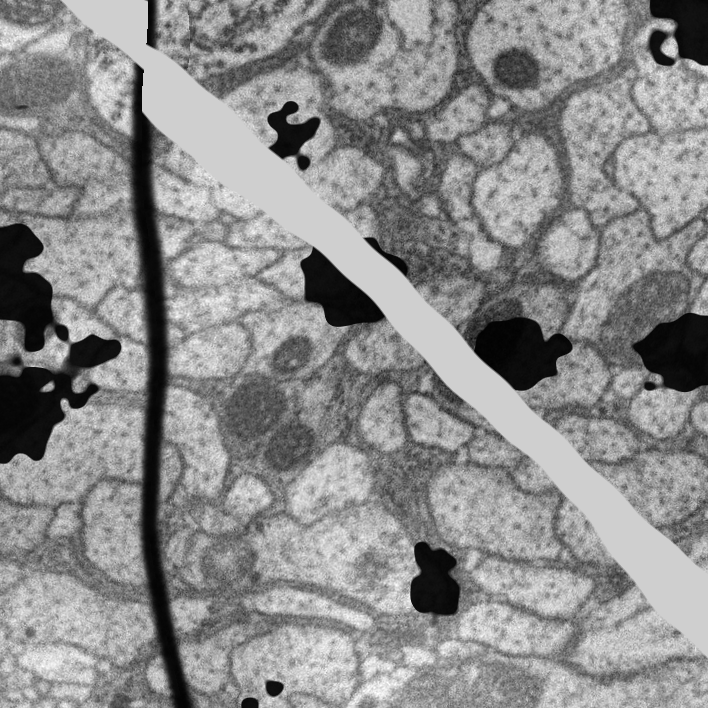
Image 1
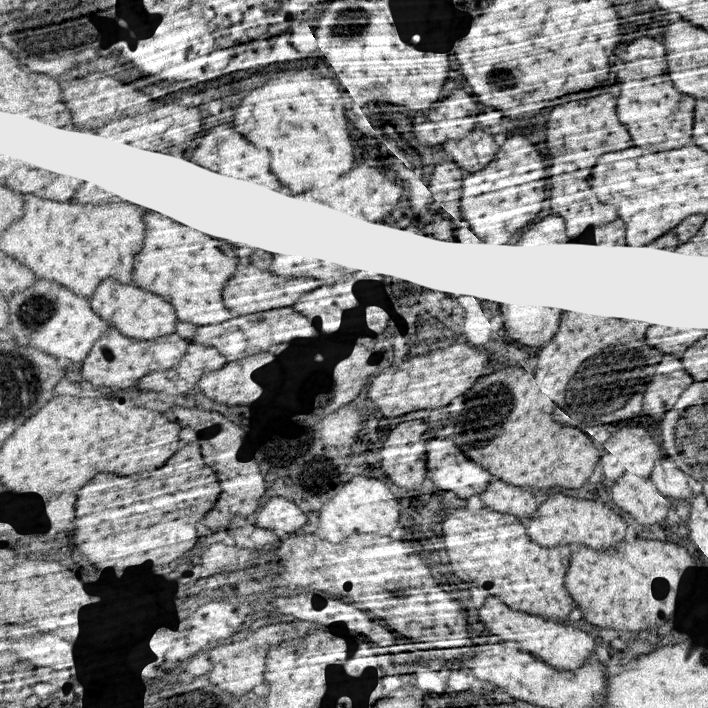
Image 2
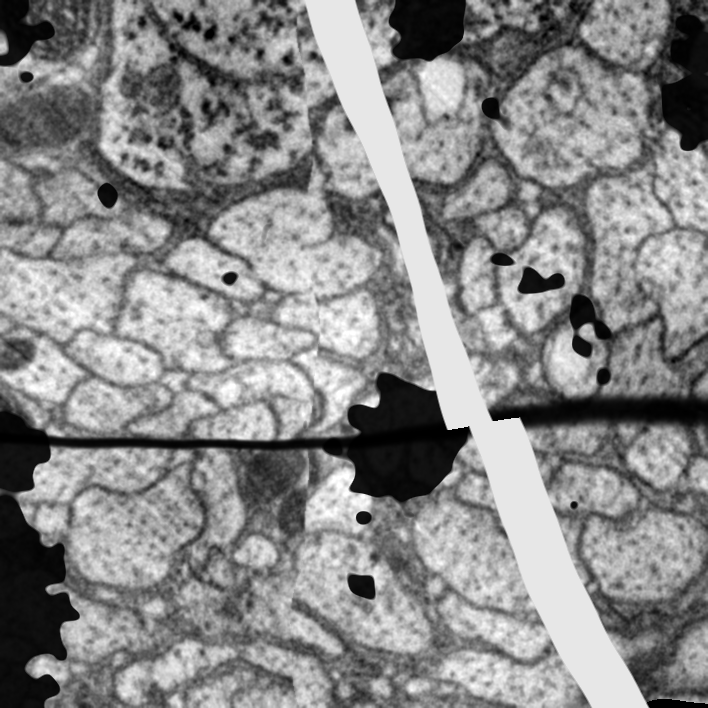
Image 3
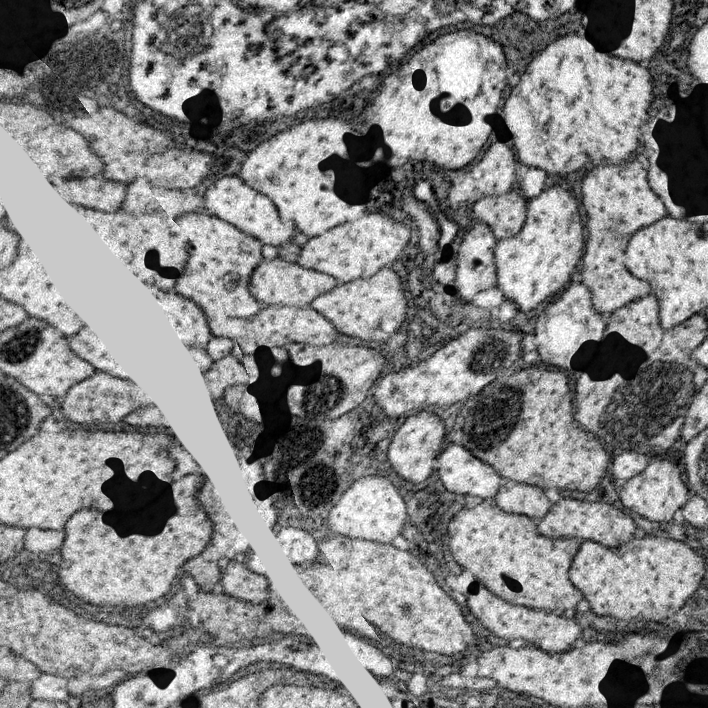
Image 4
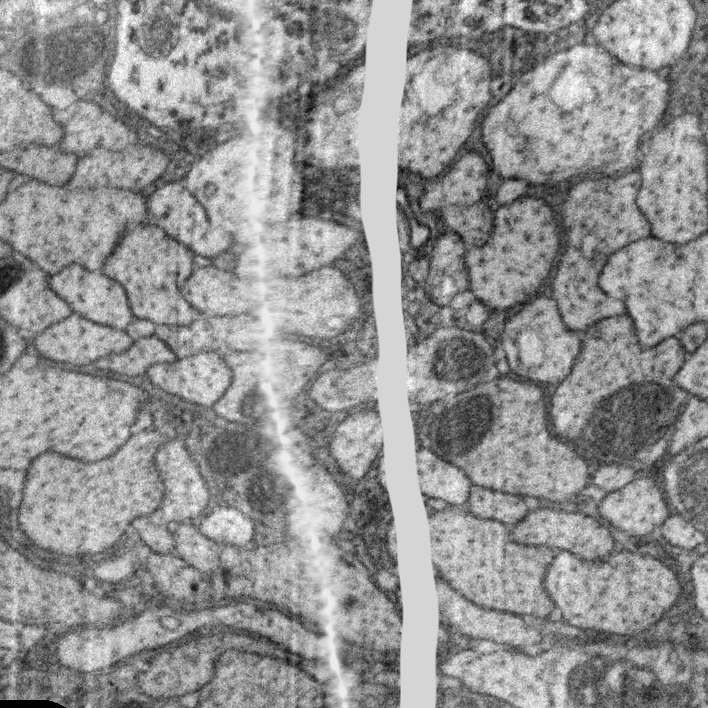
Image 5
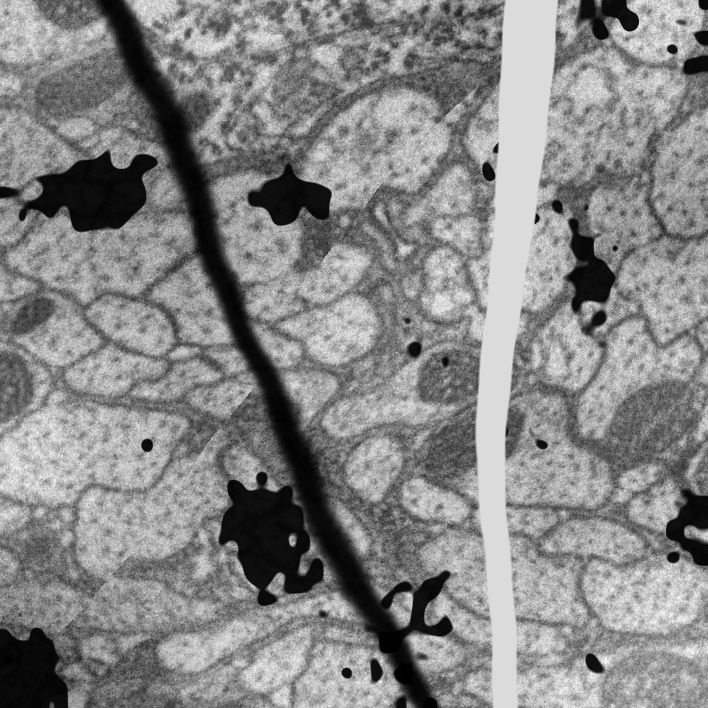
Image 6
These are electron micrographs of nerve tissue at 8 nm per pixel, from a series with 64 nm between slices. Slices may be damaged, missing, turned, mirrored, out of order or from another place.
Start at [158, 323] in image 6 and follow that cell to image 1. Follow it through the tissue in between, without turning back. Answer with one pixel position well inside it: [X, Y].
[138, 314]

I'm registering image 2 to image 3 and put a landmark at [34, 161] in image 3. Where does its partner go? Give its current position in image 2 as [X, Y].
[65, 68]

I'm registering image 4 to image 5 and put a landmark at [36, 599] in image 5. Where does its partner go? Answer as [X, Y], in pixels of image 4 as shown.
[94, 651]

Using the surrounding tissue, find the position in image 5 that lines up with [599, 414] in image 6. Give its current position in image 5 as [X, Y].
[579, 409]

